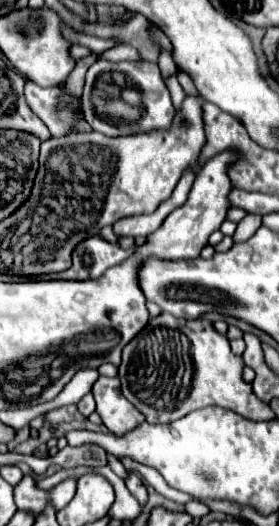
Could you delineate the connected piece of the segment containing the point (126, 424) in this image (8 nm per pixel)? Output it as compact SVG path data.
M100 376L92 388L92 394L102 422L112 434L122 436L144 422L144 414L122 396L118 378Z

